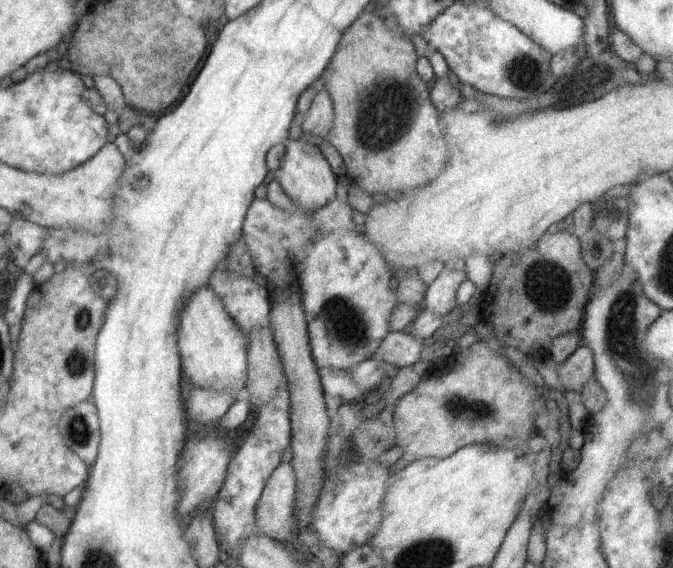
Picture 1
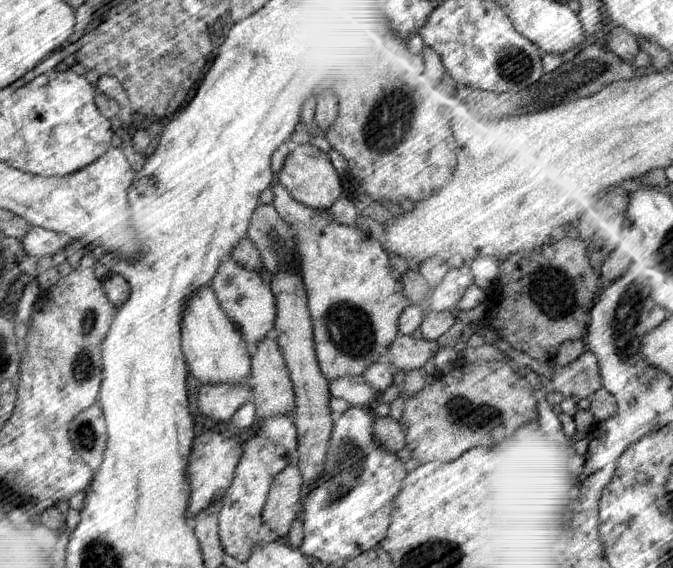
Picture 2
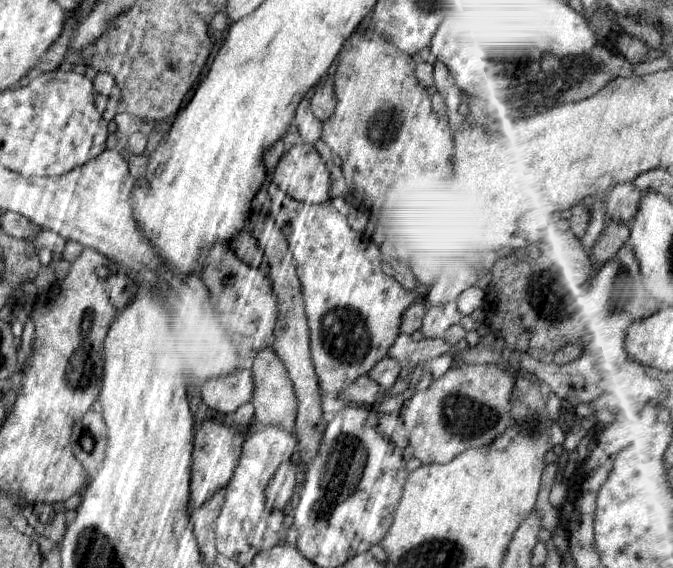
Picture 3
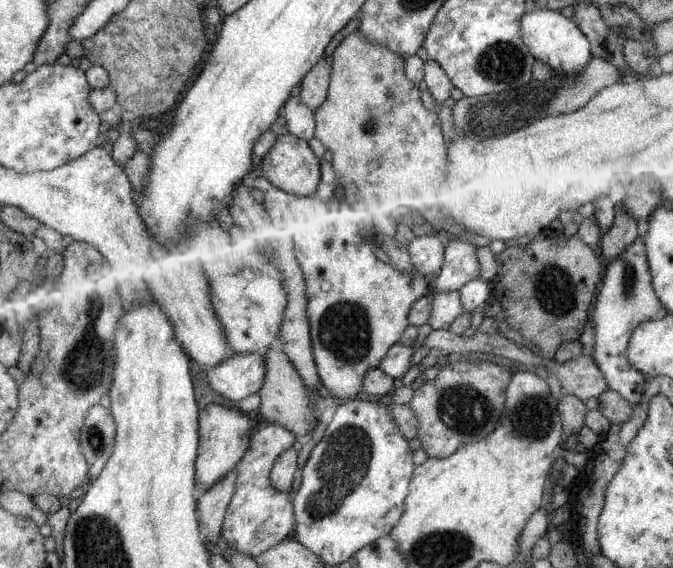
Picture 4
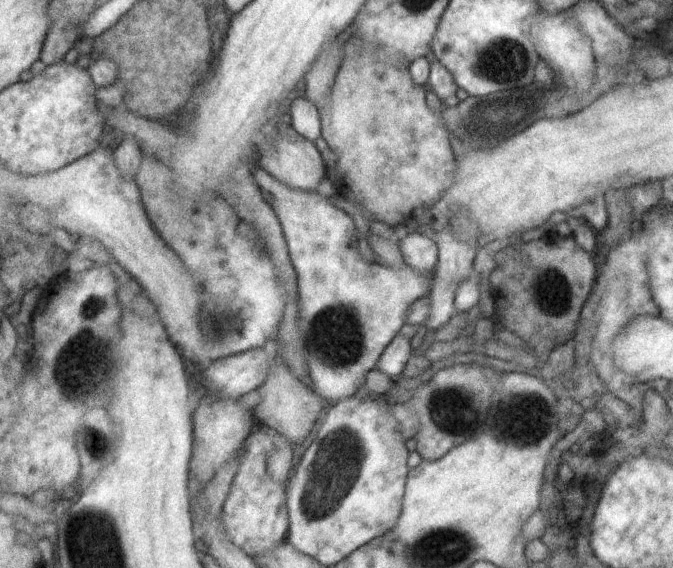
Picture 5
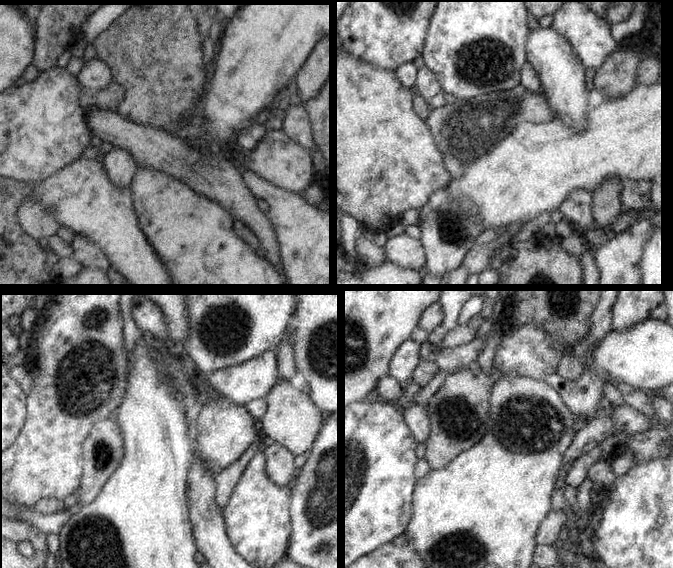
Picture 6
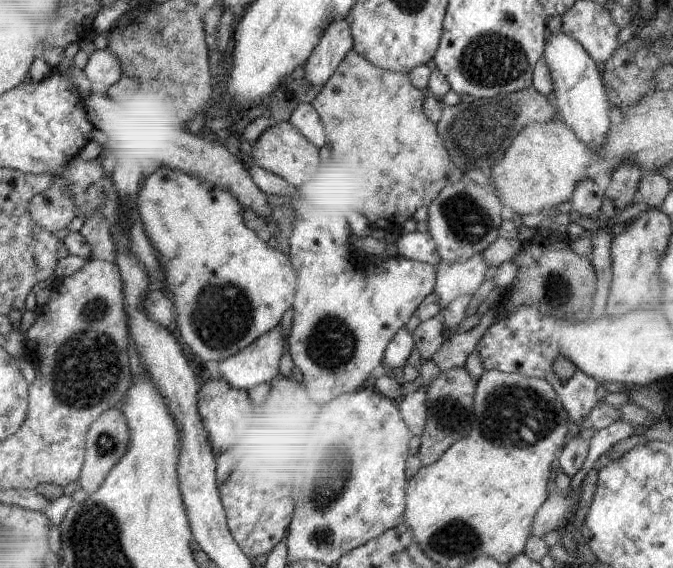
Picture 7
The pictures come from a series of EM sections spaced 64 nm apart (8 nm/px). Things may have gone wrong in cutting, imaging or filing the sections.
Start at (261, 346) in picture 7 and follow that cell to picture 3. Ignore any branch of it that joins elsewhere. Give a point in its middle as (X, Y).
(224, 395)

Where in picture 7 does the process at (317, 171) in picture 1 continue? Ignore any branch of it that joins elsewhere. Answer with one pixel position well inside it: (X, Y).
(283, 150)

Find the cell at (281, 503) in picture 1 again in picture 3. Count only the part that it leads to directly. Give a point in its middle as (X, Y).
(280, 489)

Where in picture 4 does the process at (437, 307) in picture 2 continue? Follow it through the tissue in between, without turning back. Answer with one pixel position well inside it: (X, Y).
(460, 266)

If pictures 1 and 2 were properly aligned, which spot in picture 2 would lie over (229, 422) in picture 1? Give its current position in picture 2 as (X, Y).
(234, 426)

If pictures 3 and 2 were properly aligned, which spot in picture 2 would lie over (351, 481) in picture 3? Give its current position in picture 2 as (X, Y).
(354, 479)

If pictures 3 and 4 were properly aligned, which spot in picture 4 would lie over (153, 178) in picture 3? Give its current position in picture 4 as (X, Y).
(145, 173)

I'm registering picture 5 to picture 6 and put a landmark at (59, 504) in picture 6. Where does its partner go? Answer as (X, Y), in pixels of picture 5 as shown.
(57, 493)

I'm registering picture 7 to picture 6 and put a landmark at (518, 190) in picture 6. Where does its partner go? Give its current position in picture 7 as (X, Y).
(530, 188)

